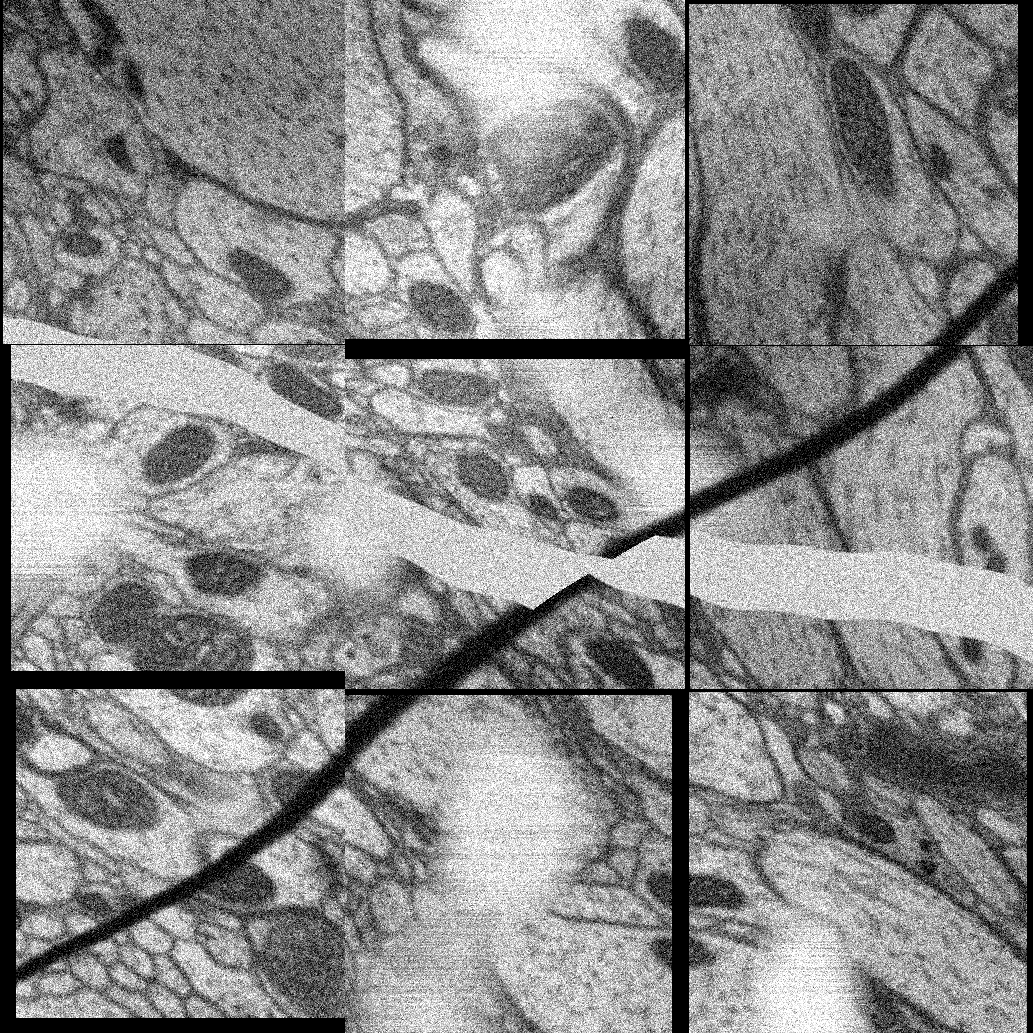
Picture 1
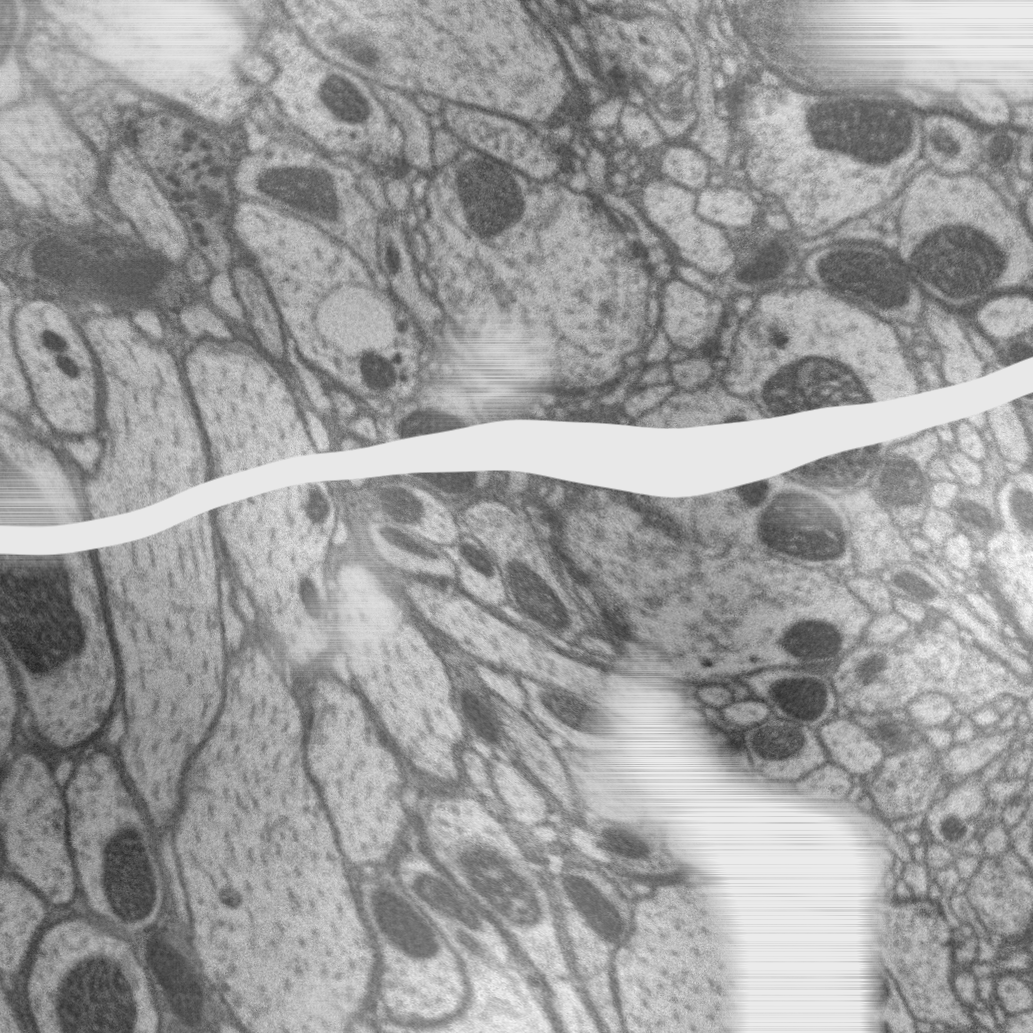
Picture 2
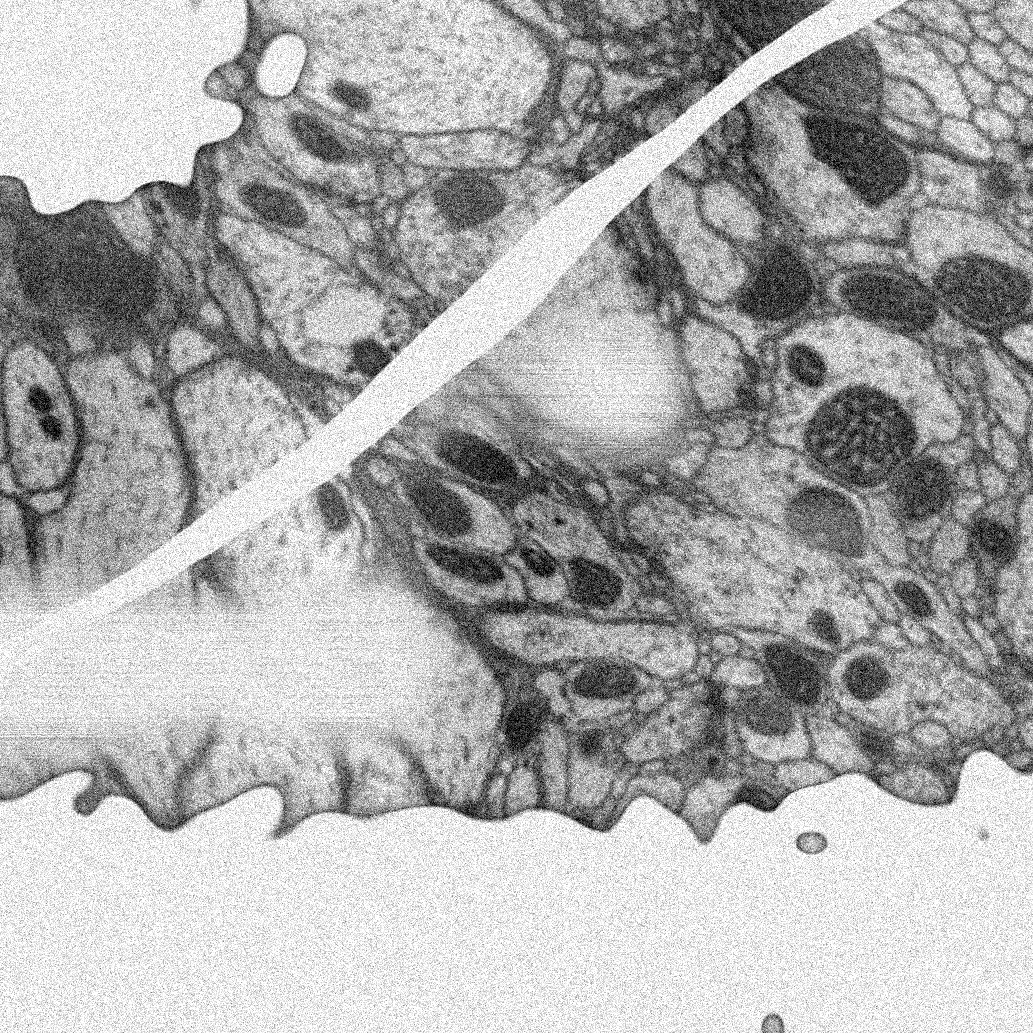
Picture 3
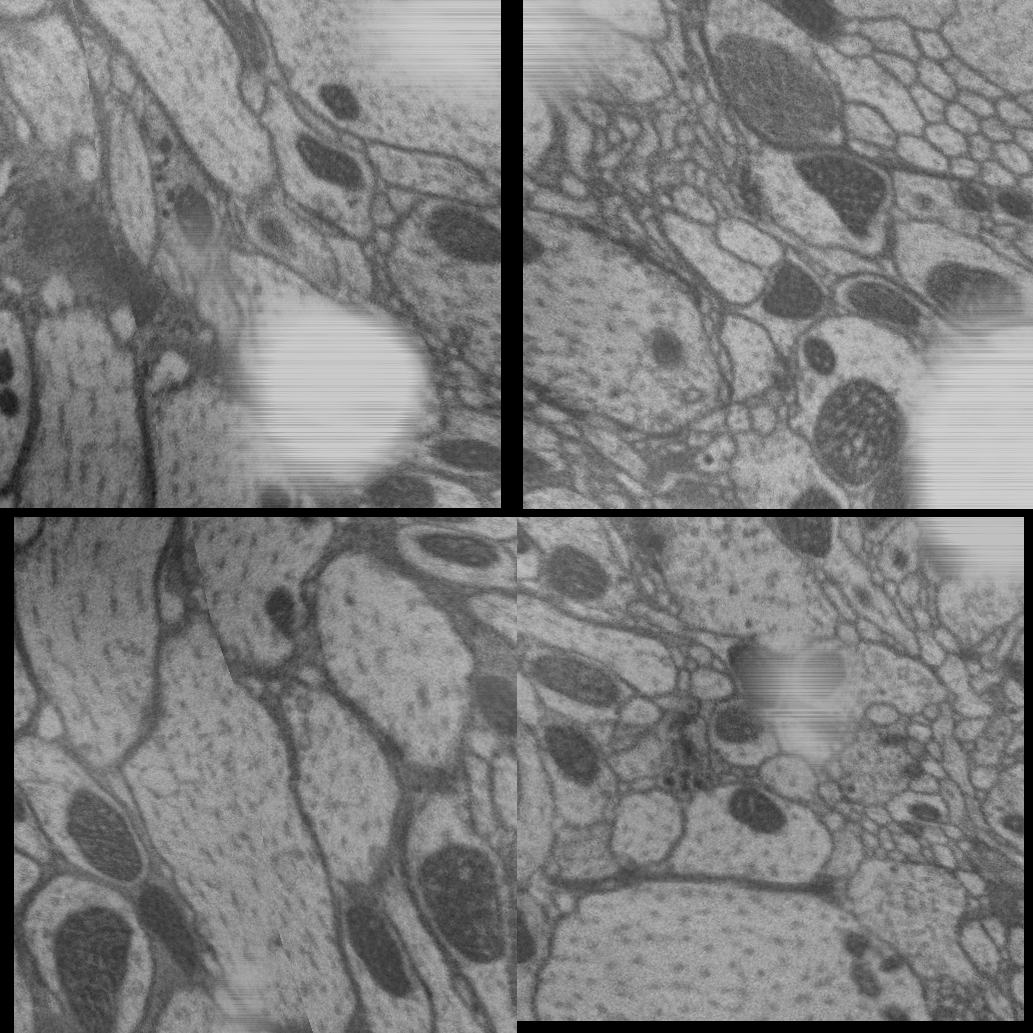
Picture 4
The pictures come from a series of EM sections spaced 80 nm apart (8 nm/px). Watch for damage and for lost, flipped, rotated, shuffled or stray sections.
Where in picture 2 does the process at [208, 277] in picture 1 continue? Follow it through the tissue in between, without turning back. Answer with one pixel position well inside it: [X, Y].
[824, 783]

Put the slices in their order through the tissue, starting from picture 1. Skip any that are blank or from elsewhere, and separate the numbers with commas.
1, 4, 3, 2

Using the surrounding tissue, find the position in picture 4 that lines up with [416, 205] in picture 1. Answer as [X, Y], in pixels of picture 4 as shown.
[554, 887]

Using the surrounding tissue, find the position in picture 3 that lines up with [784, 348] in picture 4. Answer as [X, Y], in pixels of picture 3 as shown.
[760, 360]

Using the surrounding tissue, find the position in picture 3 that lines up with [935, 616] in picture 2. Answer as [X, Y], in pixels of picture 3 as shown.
[931, 639]

